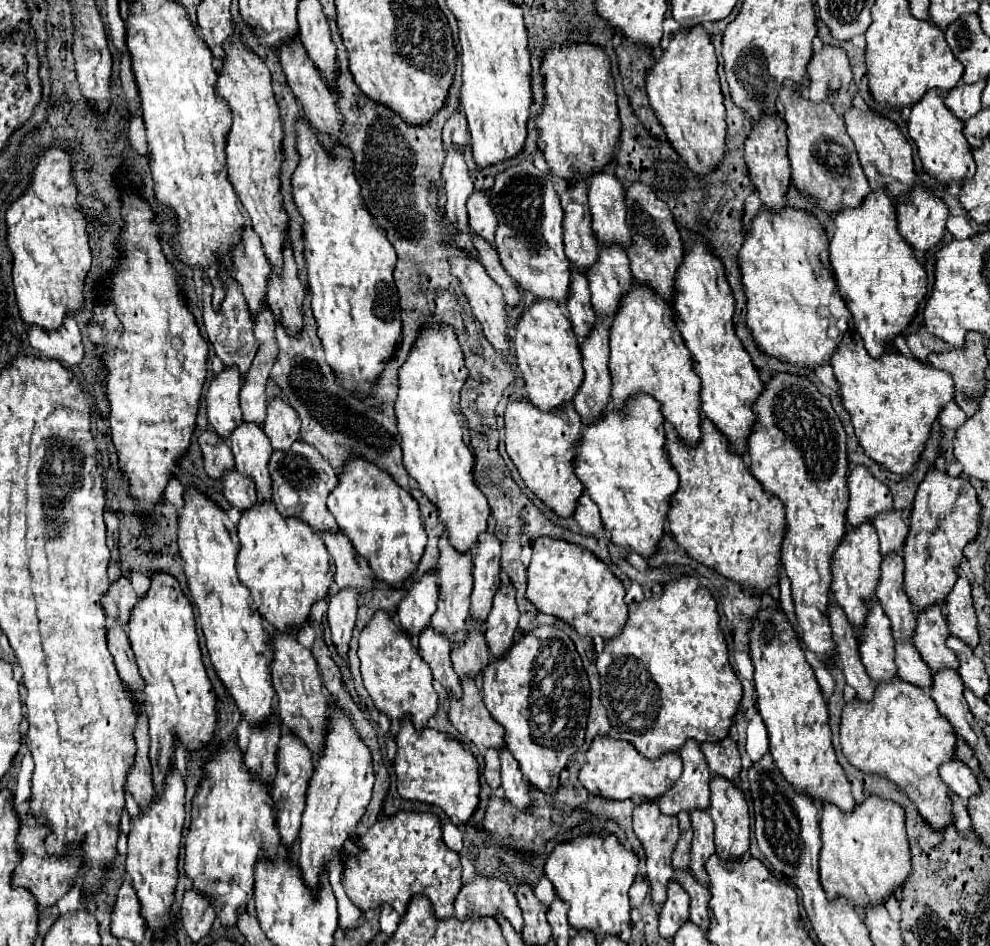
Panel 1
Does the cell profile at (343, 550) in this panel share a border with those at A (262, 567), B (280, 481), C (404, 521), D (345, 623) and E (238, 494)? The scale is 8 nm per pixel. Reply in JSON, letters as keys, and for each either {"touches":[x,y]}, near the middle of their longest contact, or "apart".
{"A":{"touches":[329,553]},"B":{"touches":[330,532]},"C":{"touches":[358,553]},"D":{"touches":[352,588]},"E":"apart"}

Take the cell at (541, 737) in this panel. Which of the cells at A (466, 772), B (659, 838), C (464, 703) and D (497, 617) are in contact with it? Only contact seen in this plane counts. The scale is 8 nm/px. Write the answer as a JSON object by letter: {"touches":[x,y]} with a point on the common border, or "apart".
{"A":"apart","B":"apart","C":{"touches":[490,714]},"D":{"touches":[505,652]}}

